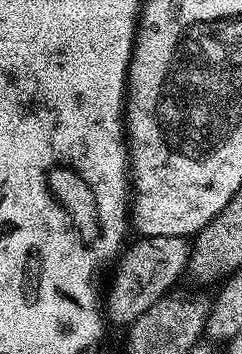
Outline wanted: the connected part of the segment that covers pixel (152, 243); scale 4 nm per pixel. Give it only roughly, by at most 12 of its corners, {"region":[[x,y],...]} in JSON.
{"region":[[182,236],[119,253],[106,316],[133,324],[188,271]]}

